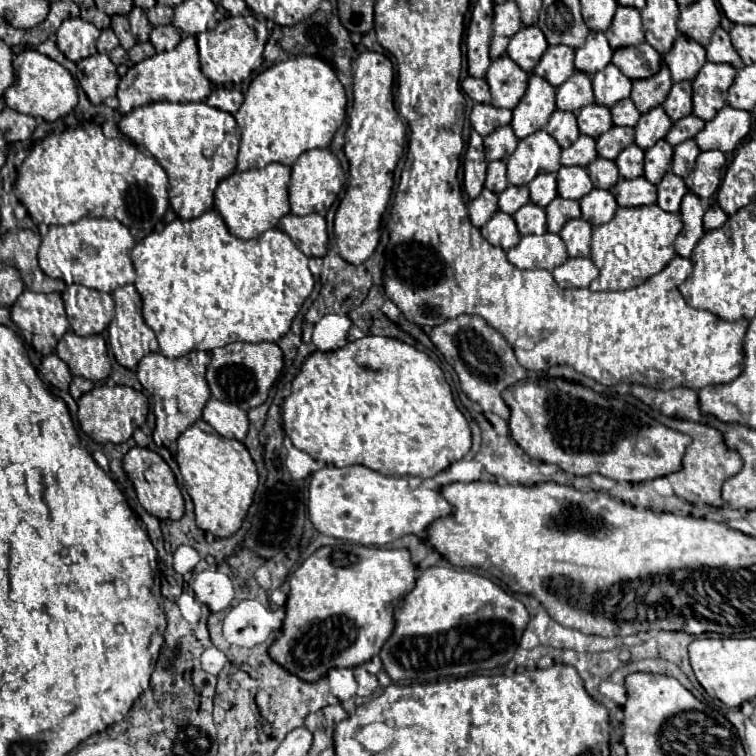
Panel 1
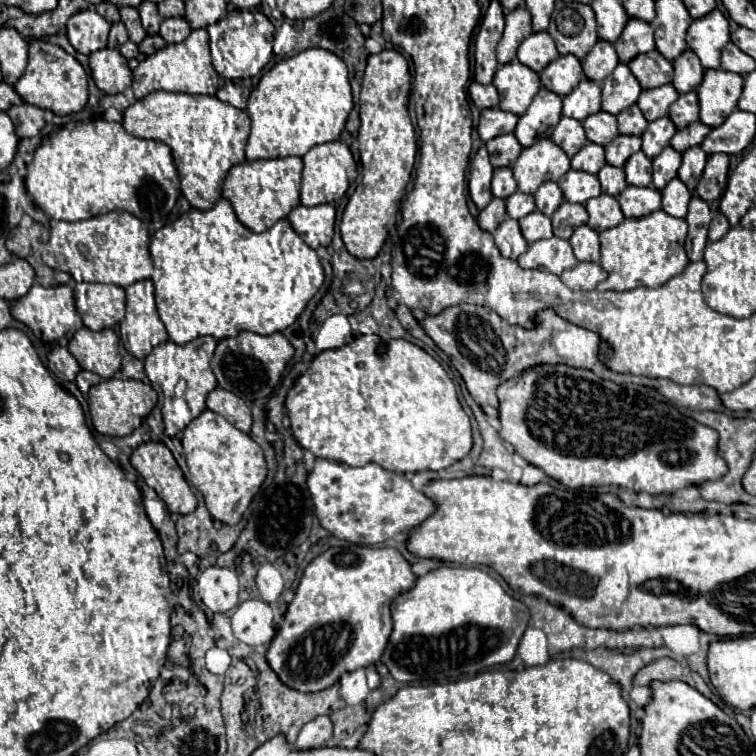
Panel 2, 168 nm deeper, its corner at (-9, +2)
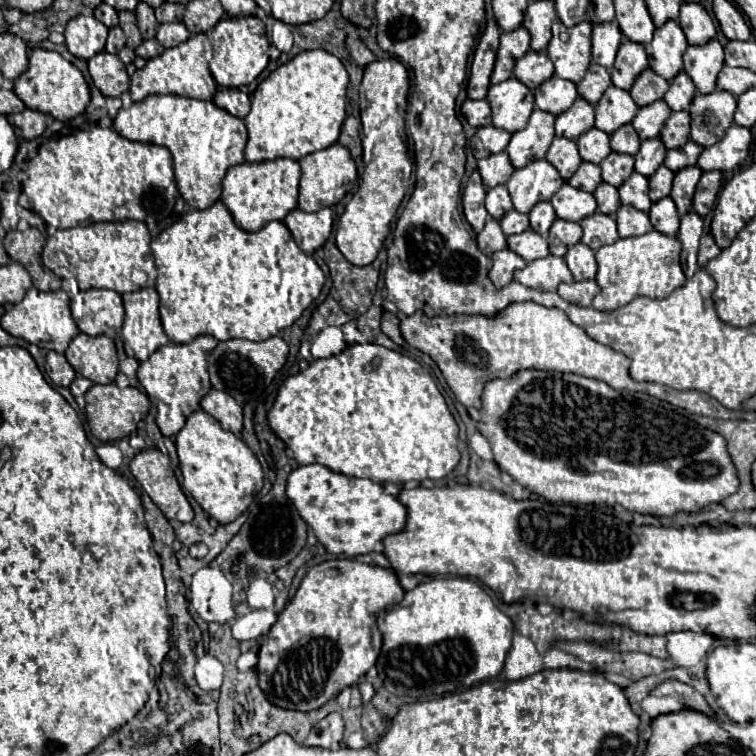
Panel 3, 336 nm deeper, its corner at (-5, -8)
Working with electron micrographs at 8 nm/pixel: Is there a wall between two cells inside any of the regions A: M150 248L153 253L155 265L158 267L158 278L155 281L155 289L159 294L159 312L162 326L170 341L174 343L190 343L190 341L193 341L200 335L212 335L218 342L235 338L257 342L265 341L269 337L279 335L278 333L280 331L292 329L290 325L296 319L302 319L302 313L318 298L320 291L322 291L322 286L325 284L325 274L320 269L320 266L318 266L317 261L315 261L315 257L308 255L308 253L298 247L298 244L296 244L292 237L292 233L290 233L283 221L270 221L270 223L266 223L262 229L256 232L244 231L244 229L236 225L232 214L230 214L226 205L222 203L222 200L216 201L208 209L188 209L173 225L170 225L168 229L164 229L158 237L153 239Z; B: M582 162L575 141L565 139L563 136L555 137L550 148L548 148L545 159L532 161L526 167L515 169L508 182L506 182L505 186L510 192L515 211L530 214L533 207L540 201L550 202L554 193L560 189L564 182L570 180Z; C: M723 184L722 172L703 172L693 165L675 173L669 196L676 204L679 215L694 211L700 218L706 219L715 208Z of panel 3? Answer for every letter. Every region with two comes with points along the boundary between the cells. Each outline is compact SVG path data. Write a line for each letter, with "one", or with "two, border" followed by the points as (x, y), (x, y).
A: one
B: two, border (545, 157), (555, 169), (564, 181)
C: two, border (702, 171), (693, 193), (693, 210)

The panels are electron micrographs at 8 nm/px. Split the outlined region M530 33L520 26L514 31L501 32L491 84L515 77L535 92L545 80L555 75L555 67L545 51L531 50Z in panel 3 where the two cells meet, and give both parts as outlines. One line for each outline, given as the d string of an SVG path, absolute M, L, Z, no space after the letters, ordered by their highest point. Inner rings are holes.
M520 26L514 31L501 32L499 48L496 54L491 84L502 83L513 76L516 60L531 51L530 33Z
M528 51L516 60L513 77L535 92L545 80L555 75L555 67L545 51Z

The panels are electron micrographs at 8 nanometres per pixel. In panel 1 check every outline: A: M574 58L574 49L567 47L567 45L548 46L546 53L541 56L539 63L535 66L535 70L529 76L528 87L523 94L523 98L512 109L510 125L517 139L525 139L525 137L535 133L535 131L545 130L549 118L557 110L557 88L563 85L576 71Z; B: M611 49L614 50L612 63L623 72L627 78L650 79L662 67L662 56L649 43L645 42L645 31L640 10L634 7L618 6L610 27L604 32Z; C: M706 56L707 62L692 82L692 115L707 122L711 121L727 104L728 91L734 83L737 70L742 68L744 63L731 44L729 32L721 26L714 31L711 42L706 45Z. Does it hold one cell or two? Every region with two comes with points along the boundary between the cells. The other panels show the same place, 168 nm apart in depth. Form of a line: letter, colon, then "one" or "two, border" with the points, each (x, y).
A: two, border (532, 74), (542, 76), (556, 89)
B: two, border (644, 42), (633, 46), (622, 46), (614, 50)
C: two, border (707, 61), (725, 62), (736, 70)

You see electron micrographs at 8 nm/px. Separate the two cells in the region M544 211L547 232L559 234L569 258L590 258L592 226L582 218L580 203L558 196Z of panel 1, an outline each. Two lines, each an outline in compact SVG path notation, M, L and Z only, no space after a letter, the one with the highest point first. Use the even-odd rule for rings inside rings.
M558 196L544 208L546 214L547 232L560 233L569 219L582 218L580 203L575 200L563 199Z
M569 219L558 234L565 242L569 258L590 258L592 226L585 219Z

